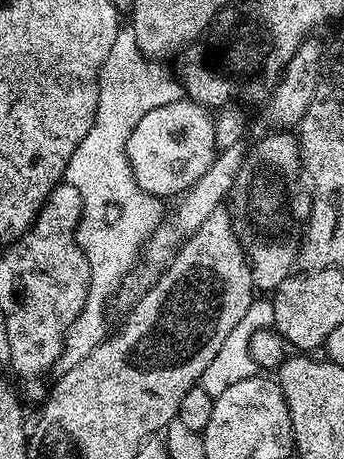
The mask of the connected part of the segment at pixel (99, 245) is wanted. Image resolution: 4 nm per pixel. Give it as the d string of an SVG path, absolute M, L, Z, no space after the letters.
M120 26L117 41L113 41L109 48L109 57L105 57L105 65L99 74L99 96L97 97L97 113L93 125L85 137L81 137L81 145L73 149L73 157L69 157L66 182L72 183L81 193L83 215L79 218L79 228L75 231L75 240L79 247L87 254L87 262L91 265L91 286L87 292L87 304L77 317L75 324L67 330L67 337L63 344L61 363L64 368L75 367L85 357L89 357L91 350L102 343L108 334L107 328L107 291L115 291L123 283L123 278L131 271L135 258L139 255L139 246L150 240L153 232L164 222L164 200L157 195L151 195L137 185L133 177L133 169L129 165L127 156L127 142L141 117L145 113L153 113L161 105L176 103L184 98L185 92L178 80L166 71L162 62L147 59L137 45L137 37L132 33L130 26Z

